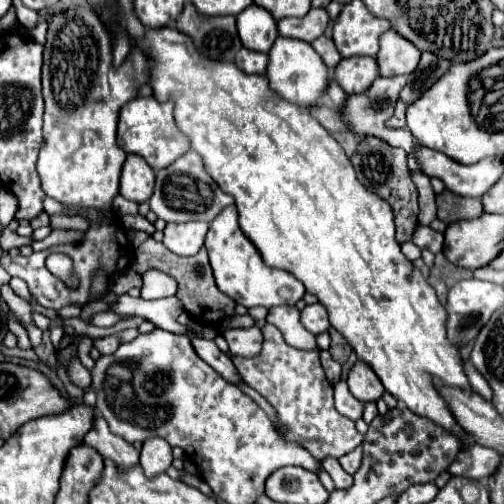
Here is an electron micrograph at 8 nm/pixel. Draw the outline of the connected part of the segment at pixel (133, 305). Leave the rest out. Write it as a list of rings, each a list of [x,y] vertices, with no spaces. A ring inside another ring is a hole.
[[[122,295],[118,299],[118,303],[112,307],[112,311],[118,315],[142,317],[164,331],[174,331],[180,335],[186,333],[186,327],[176,321],[176,317],[182,313],[180,301],[176,301],[176,297],[158,299],[158,301],[144,301],[144,299],[134,299],[130,295]]]

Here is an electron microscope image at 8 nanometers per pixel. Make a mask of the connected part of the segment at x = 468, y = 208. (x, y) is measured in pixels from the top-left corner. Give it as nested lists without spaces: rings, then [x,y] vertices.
[[[442,191],[440,195],[436,195],[436,205],[438,205],[438,219],[448,225],[460,219],[476,219],[484,213],[480,199],[460,197],[450,191]]]

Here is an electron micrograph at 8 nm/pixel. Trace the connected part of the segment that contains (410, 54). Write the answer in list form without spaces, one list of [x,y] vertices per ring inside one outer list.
[[[388,29],[380,37],[380,51],[376,55],[376,61],[382,77],[408,75],[416,69],[420,61],[420,49],[398,35],[394,29]]]

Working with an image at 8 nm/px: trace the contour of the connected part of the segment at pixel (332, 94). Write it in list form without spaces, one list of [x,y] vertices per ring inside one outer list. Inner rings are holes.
[[[330,79],[328,81],[328,97],[332,99],[332,103],[336,105],[336,107],[342,107],[344,105],[344,99],[346,99],[346,93],[340,89],[340,85],[334,81],[334,79]]]

